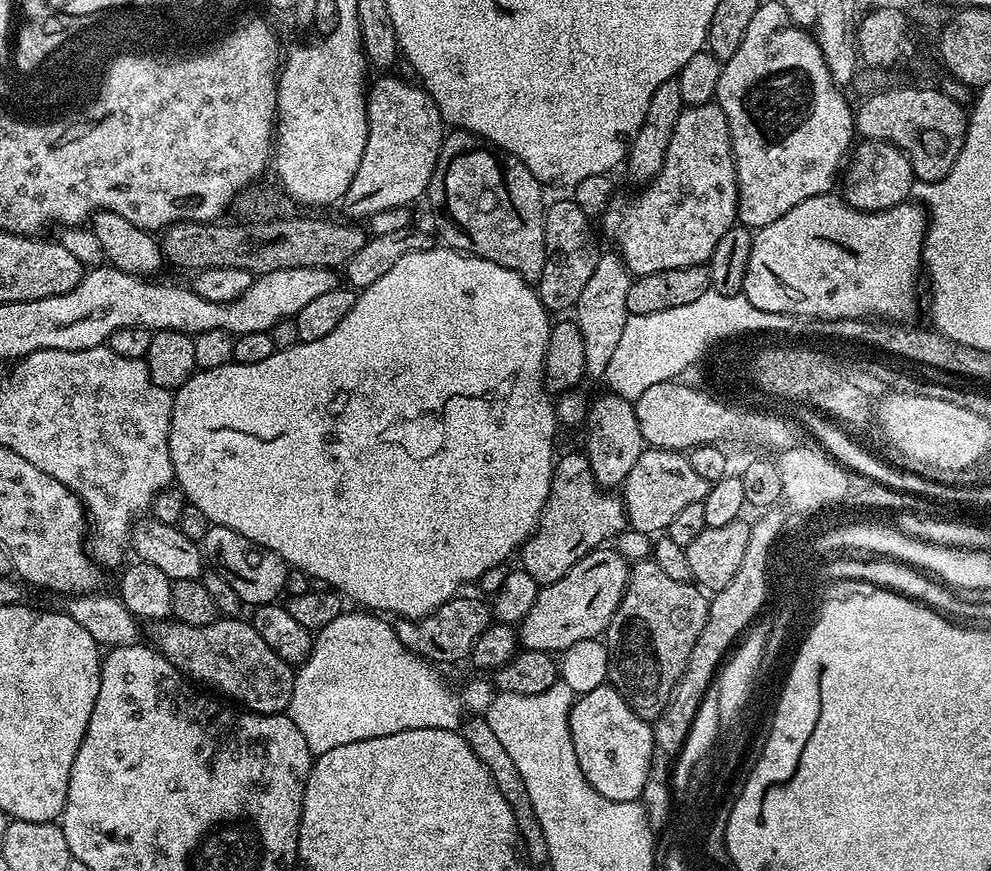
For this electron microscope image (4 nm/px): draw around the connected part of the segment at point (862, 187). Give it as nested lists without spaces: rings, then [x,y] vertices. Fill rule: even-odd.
[[[864,140],[859,144],[853,149],[845,165],[840,180],[841,197],[848,205],[866,212],[878,212],[905,203],[911,197],[909,194],[912,184],[915,185],[916,182],[906,156],[884,140]]]

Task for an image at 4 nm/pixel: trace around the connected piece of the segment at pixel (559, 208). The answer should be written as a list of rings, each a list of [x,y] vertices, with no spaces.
[[[575,199],[552,201],[545,207],[544,212],[544,233],[546,234],[546,260],[543,263],[542,274],[536,284],[537,296],[542,301],[543,306],[549,312],[558,314],[560,310],[568,311],[575,307],[578,298],[582,294],[582,289],[586,286],[587,279],[594,272],[600,257],[600,250],[596,248],[594,234],[588,222],[589,215],[581,210]]]

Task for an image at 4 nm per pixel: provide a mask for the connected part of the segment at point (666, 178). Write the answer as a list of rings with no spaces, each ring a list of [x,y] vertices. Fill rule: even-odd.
[[[693,104],[683,109],[678,122],[674,122],[674,134],[670,134],[670,144],[666,146],[664,165],[641,192],[644,193],[637,200],[621,208],[613,207],[602,216],[613,242],[617,244],[620,259],[633,277],[707,262],[714,246],[718,246],[718,238],[722,238],[722,234],[733,228],[738,220],[736,160],[732,156],[728,119],[719,104]]]

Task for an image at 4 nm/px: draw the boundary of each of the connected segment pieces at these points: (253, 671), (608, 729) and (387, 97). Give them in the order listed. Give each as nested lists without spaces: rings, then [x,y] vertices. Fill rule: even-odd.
[[[218,618],[210,626],[186,626],[167,619],[149,623],[147,628],[149,636],[147,639],[154,645],[156,651],[161,652],[178,671],[187,674],[193,681],[201,680],[202,683],[209,684],[213,688],[211,689],[213,693],[225,692],[229,696],[227,699],[237,700],[232,702],[241,709],[258,712],[262,716],[287,713],[296,681],[293,665],[285,662],[274,650],[270,650],[266,642],[262,642],[258,630],[252,627],[247,619]]]
[[[606,682],[598,686],[598,690],[590,690],[573,699],[568,725],[574,742],[574,754],[578,754],[578,766],[592,789],[602,794],[602,798],[610,798],[614,802],[640,800],[644,794],[646,778],[652,769],[652,724],[638,718],[619,690]]]
[[[380,74],[376,81],[369,83],[366,88],[368,98],[367,110],[367,140],[358,164],[358,171],[347,187],[342,207],[348,212],[349,219],[366,220],[376,212],[394,207],[408,206],[412,201],[420,199],[427,193],[430,178],[437,168],[438,154],[444,143],[446,125],[441,118],[441,112],[434,98],[419,83],[411,84],[396,74]]]

